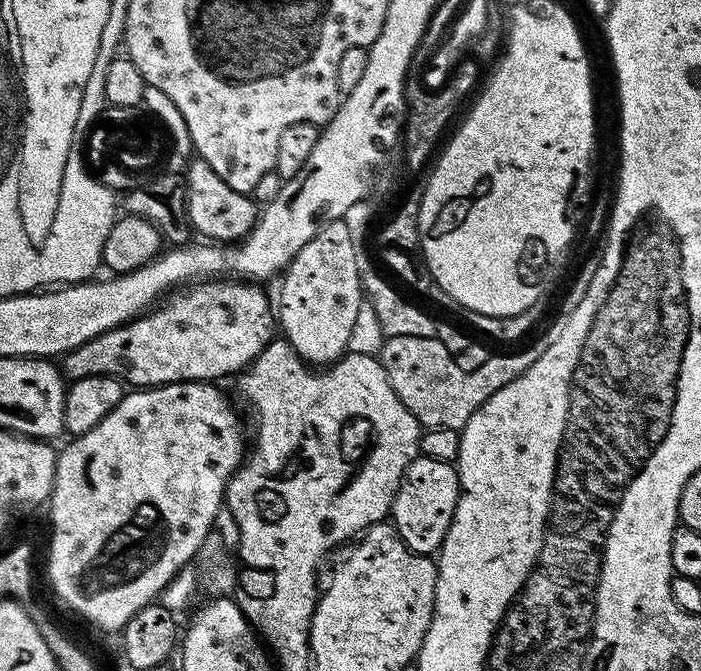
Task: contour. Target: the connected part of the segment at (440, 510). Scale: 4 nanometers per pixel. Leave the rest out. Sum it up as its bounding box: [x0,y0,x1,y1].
[390,454,460,556]

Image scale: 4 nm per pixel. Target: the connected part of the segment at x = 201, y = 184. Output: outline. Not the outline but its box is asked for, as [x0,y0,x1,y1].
[184,158,258,246]

